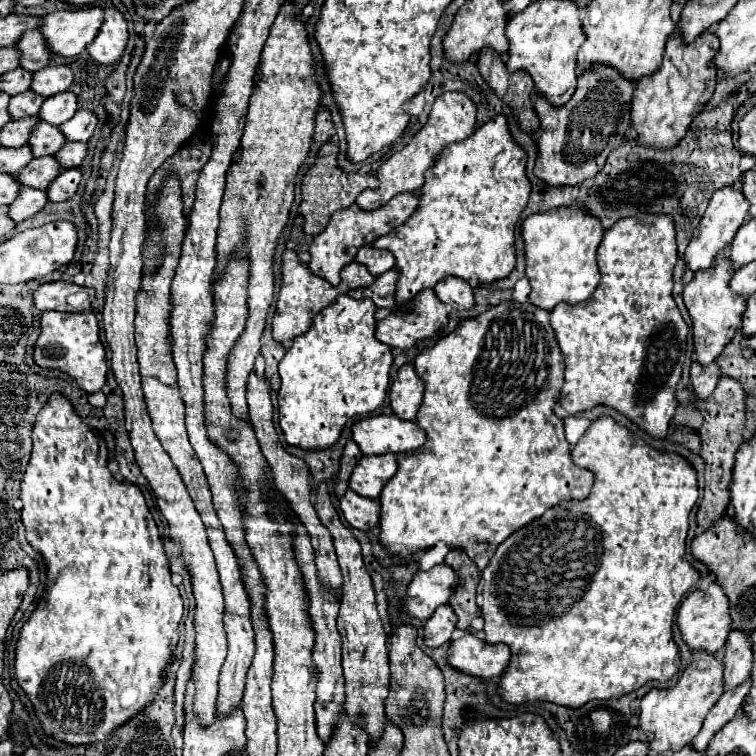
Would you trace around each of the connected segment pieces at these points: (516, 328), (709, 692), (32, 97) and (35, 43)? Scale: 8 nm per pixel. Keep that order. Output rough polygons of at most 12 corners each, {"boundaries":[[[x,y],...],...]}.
{"boundaries":[[[530,301],[414,361],[428,439],[398,453],[380,541],[508,535],[588,497]],[[692,651],[672,689],[650,689],[640,729],[654,753],[692,743],[724,693],[724,661]],[[32,89],[10,99],[12,119],[38,115],[44,97]],[[28,31],[20,39],[20,67],[36,73],[50,65],[54,53],[44,35]]]}

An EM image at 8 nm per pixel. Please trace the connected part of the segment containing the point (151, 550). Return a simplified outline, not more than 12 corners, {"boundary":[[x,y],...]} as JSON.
{"boundary":[[62,393],[20,499],[46,601],[16,679],[46,735],[154,699],[182,595],[134,483]]}

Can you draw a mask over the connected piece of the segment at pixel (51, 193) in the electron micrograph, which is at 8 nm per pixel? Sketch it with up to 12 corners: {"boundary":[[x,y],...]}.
{"boundary":[[62,171],[48,187],[50,201],[70,199],[82,171]]}

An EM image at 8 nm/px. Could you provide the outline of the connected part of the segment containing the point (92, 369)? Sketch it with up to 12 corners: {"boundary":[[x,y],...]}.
{"boundary":[[44,311],[34,361],[86,393],[106,385],[94,311]]}

